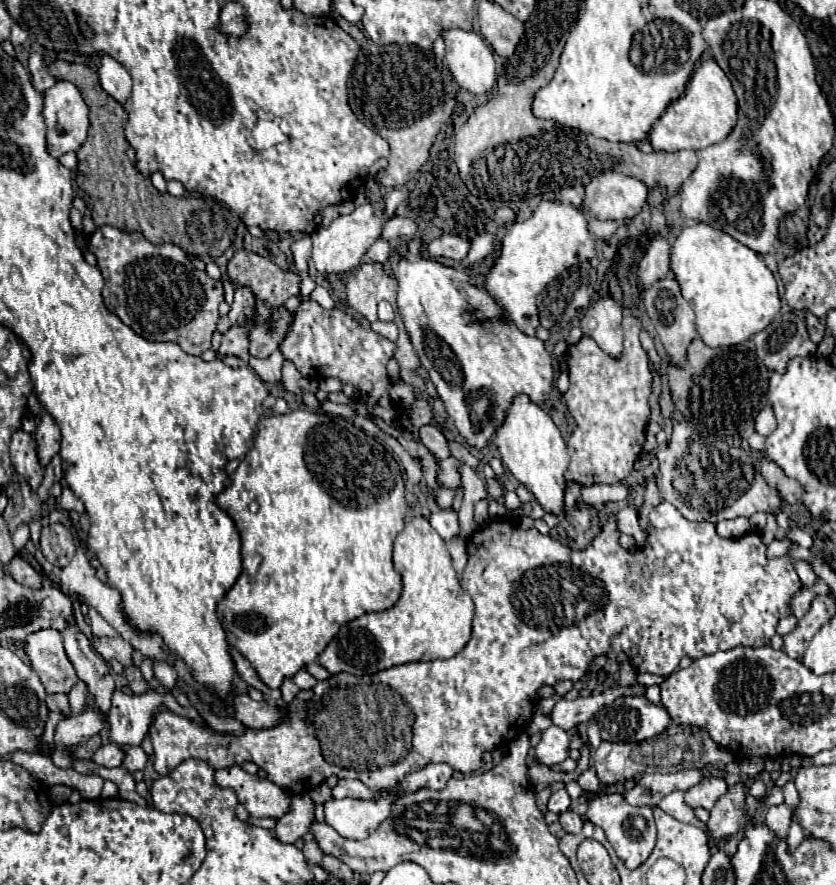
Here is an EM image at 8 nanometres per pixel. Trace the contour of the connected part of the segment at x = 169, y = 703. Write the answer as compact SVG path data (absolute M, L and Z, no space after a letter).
M120 690L114 692L112 696L112 708L110 708L110 714L108 714L108 726L110 726L110 736L112 736L112 742L116 742L118 746L140 746L146 732L148 732L148 724L154 716L154 712L160 708L160 706L166 706L168 710L176 710L178 714L186 716L186 718L192 718L192 720L198 720L198 722L204 722L200 718L200 714L190 706L190 708L182 708L174 694L172 692L156 692L156 690L150 690L142 696L128 696L128 694L122 694Z

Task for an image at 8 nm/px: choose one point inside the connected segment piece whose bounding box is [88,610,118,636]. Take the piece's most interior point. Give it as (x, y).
(97, 623)

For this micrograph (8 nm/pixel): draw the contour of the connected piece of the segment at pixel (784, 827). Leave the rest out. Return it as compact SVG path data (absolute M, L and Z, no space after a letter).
M778 804L778 806L770 806L770 808L768 808L764 824L766 824L770 830L774 830L778 836L786 838L790 820L792 820L792 808L790 808L788 804Z

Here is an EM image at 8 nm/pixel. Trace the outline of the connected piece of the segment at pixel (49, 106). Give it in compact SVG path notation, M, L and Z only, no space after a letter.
M58 80L54 84L54 88L50 88L50 92L46 92L42 114L44 114L46 126L48 126L46 140L48 140L50 156L60 158L62 154L76 152L82 146L82 142L86 140L86 134L88 134L88 106L84 104L80 90L74 84Z

